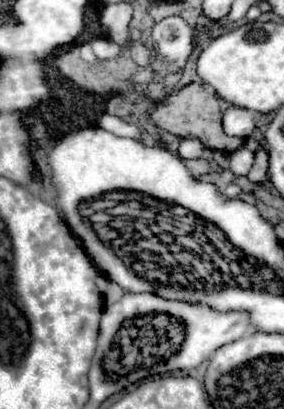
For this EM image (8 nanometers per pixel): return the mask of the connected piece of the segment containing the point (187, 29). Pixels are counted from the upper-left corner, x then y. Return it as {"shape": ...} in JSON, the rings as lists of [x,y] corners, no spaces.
{"shape":[[[169,16],[153,28],[153,42],[157,54],[177,68],[183,68],[191,58],[193,50],[211,38],[211,28],[193,28],[179,16]]]}

